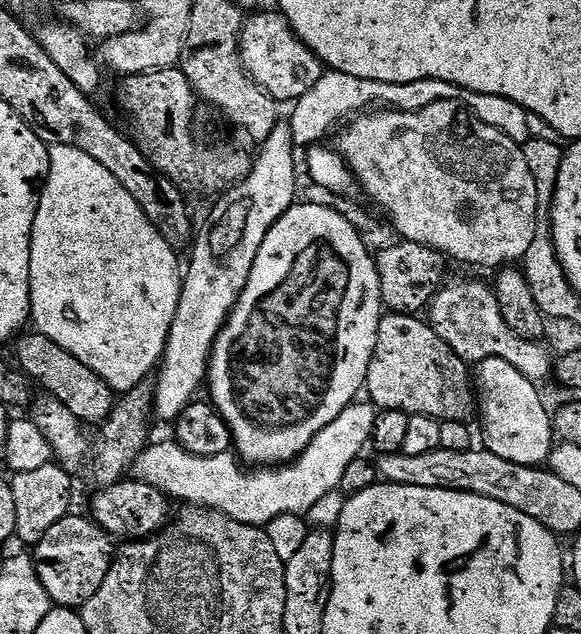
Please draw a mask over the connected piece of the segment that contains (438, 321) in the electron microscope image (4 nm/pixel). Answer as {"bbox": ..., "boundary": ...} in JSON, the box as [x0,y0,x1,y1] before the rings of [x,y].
{"bbox":[429,279,553,381],"boundary":[[[471,279],[465,280],[464,283],[450,283],[432,299],[429,324],[452,353],[468,365],[482,365],[488,361],[508,363],[513,365],[517,373],[532,381],[552,378],[553,356],[542,347],[542,342],[517,337],[513,329],[505,325],[505,317],[501,317],[495,292],[488,284],[486,287],[485,284],[474,283]]]}

